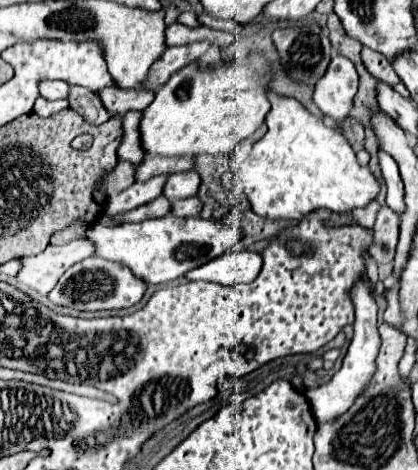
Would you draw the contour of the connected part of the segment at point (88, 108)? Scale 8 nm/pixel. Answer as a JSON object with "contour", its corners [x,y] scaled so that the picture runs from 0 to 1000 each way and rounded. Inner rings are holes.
{"contour":[[[167,185],[163,223],[167,232],[187,232],[191,245],[215,262],[249,262],[263,253],[263,240],[239,219],[239,206],[201,185]]]}

